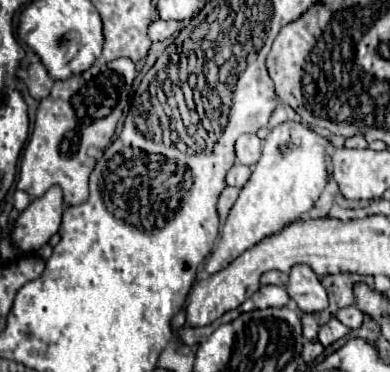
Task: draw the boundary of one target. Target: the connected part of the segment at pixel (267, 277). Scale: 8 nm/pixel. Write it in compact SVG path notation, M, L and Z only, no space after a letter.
M267 271L261 275L261 285L283 285L285 275L281 271Z

